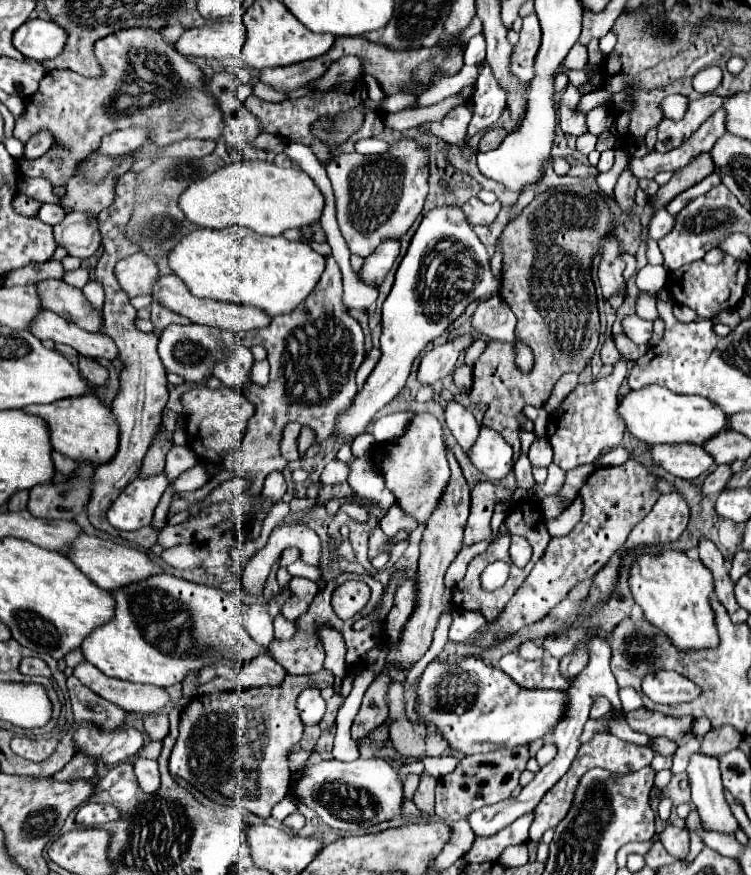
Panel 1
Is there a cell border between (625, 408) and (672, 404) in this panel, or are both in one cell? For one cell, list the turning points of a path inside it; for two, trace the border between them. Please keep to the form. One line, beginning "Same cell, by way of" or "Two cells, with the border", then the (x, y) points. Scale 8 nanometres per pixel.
Same cell, by way of (649, 411)

